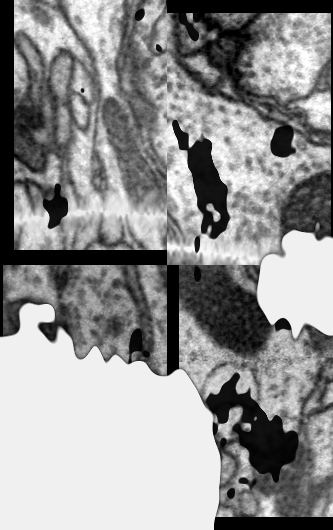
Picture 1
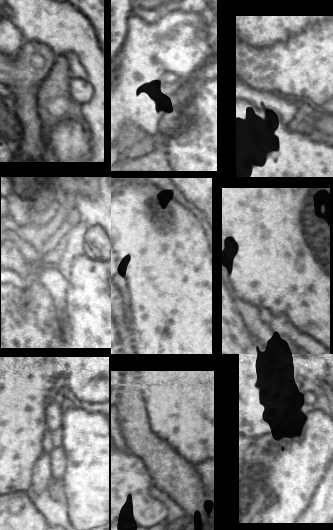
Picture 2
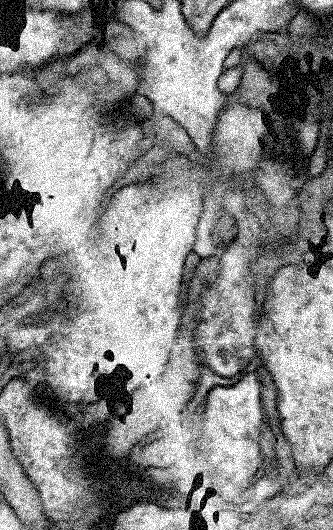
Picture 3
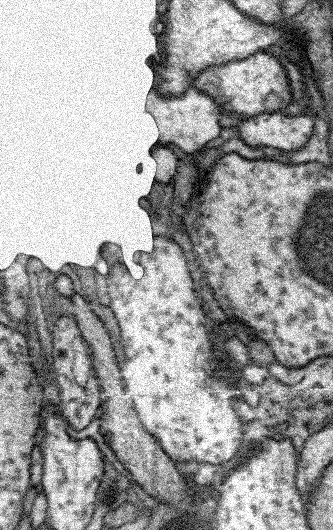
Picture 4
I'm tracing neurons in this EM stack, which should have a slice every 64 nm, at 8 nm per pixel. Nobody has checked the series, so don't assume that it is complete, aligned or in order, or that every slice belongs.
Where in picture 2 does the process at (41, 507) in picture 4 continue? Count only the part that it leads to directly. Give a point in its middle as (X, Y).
(59, 457)

